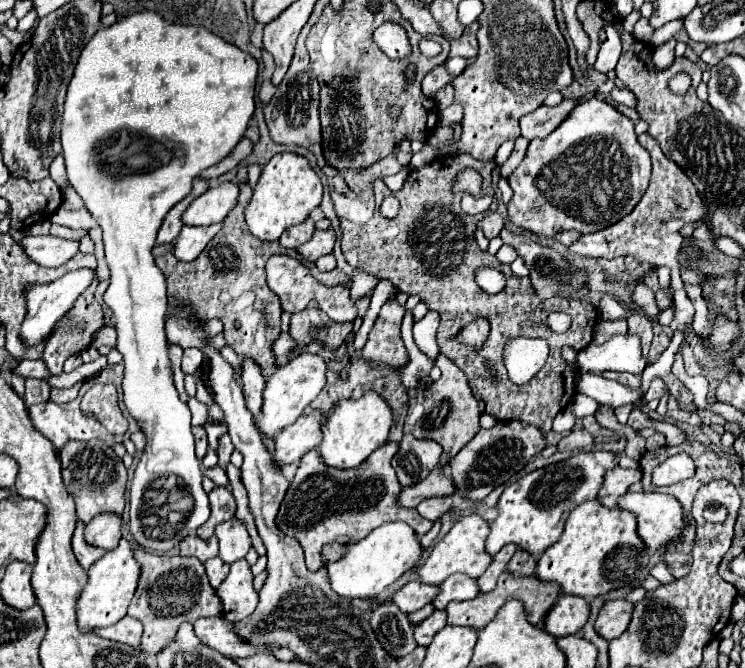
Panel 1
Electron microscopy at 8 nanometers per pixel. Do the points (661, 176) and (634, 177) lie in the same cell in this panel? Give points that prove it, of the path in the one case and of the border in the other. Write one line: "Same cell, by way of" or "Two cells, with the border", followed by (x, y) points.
Two cells, with the border (609, 226), (623, 220), (624, 216), (627, 216), (634, 210), (650, 183), (651, 156), (646, 148), (638, 142), (637, 135)

